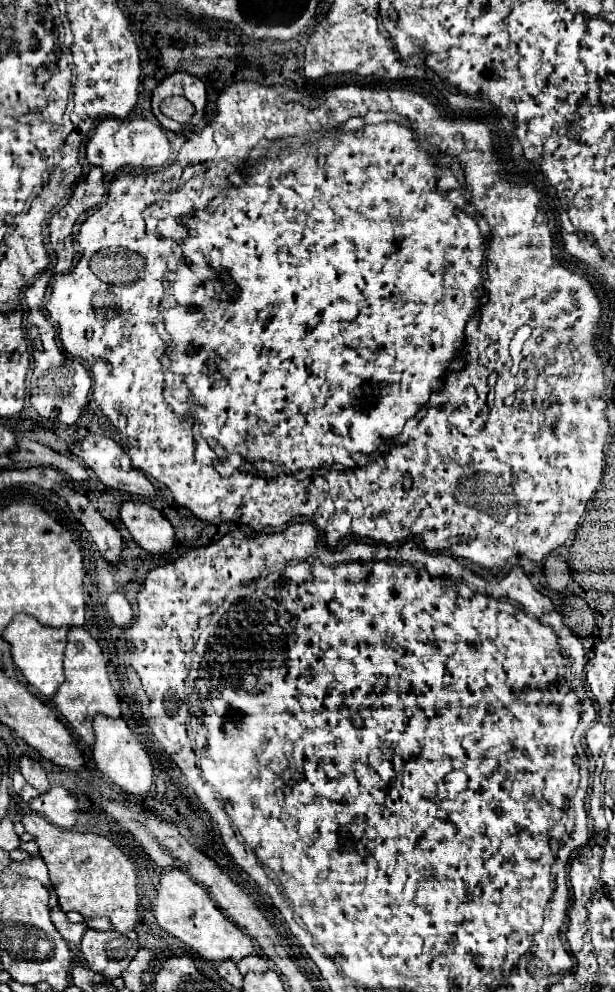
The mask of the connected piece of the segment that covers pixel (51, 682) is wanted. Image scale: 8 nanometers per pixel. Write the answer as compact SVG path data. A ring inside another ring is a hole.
M17 614L3 632L3 638L11 644L11 654L17 668L21 670L25 680L35 686L37 692L43 696L53 696L63 682L63 650L67 642L67 632L67 626L43 626L29 614Z

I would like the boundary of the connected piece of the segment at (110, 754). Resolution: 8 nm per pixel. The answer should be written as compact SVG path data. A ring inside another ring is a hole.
M95 716L93 730L95 730L93 758L95 762L99 762L99 770L105 776L109 776L125 792L135 794L135 796L145 796L153 784L153 764L147 752L141 748L141 744L133 736L133 732L127 728L127 724L121 718Z

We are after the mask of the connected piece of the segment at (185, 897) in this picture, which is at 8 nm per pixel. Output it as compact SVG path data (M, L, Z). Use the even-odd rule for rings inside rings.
M167 870L161 878L159 892L153 900L153 912L157 918L157 924L169 932L171 936L179 938L183 944L191 946L197 954L201 954L205 960L241 960L249 954L253 954L255 946L251 936L243 934L239 926L235 926L231 920L227 920L221 910L213 904L209 894L197 886L183 870Z

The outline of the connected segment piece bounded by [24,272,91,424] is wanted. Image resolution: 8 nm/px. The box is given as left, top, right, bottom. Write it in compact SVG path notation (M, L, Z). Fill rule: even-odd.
M43 272L24 293L31 311L31 320L37 326L39 338L43 344L43 350L39 354L33 354L35 364L33 364L33 376L31 376L31 404L43 418L63 422L63 424L75 424L83 416L83 408L87 406L91 378L89 378L89 372L85 370L85 366L79 362L79 358L73 358L59 348L55 328L49 324L45 314L39 314L51 279L50 273Z

